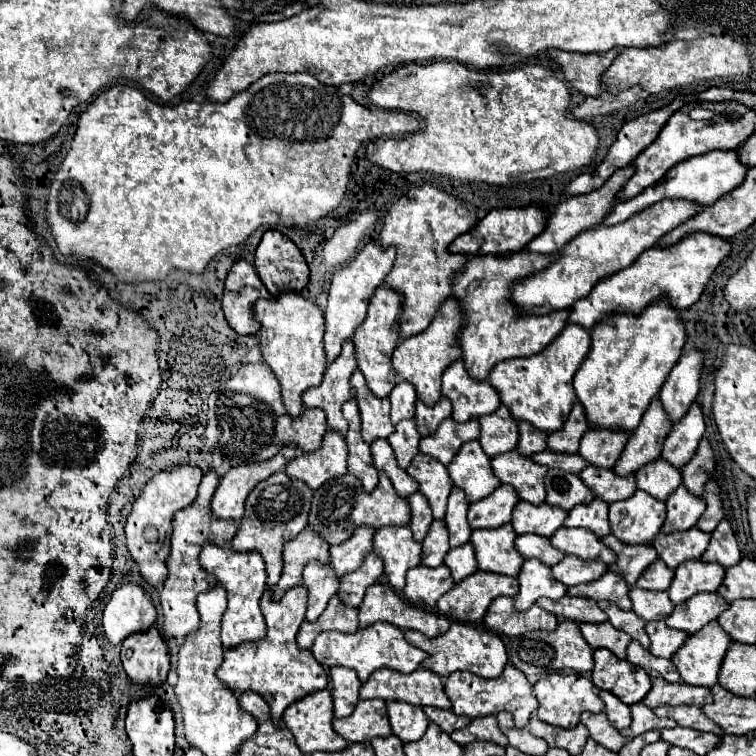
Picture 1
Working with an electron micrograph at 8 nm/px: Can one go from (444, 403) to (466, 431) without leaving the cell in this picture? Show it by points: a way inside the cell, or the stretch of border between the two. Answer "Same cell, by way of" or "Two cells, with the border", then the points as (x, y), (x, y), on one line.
Two cells, with the border (422, 437), (434, 434), (437, 431), (439, 424), (441, 424), (443, 420), (452, 417)

